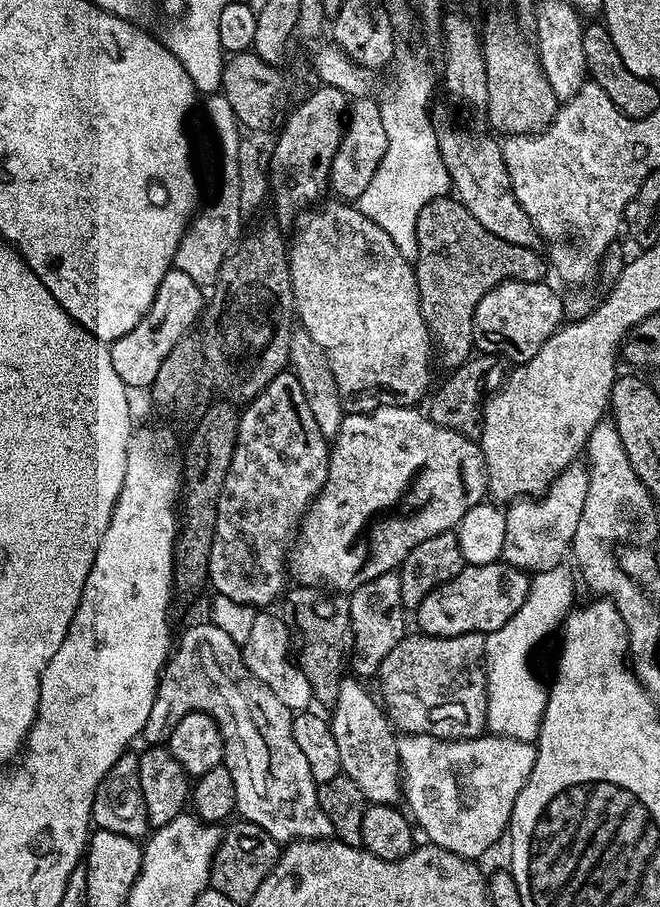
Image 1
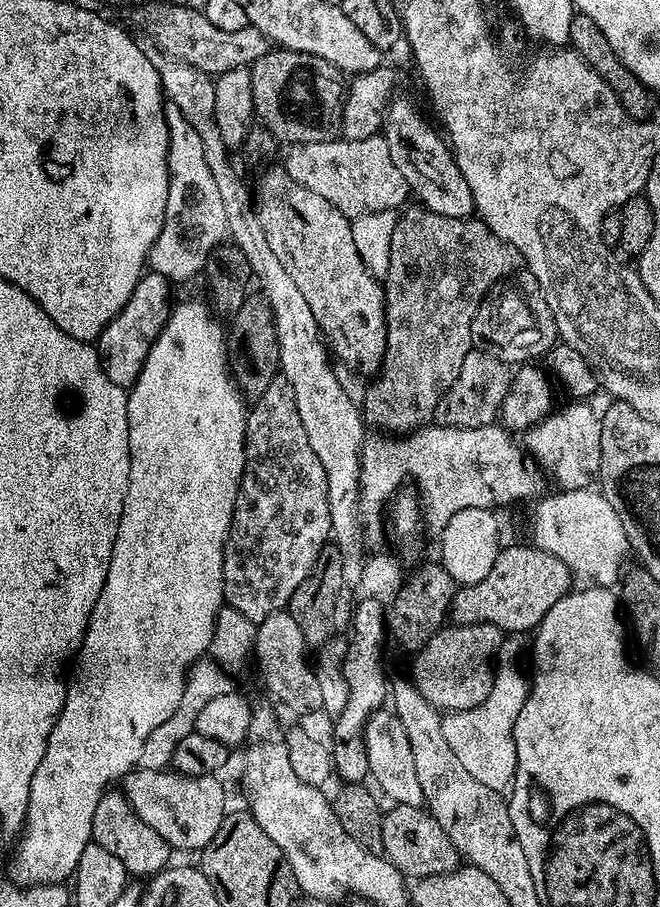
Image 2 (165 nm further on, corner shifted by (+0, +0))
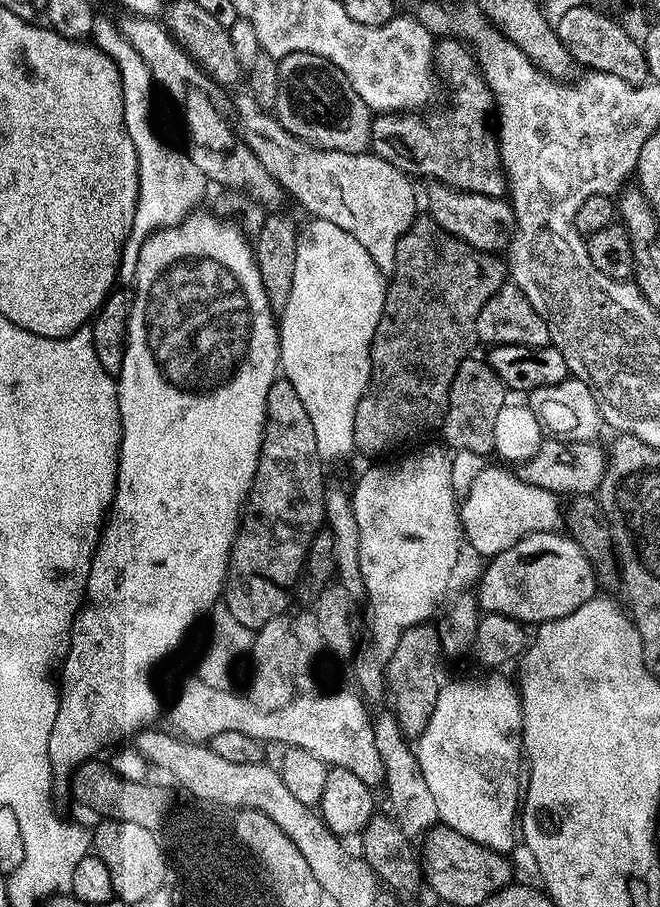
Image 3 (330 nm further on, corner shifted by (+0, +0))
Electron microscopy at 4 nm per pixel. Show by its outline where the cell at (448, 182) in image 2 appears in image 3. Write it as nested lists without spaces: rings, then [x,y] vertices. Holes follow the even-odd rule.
[[[437,182],[429,183],[427,186],[429,187],[427,215],[435,224],[442,226],[444,232],[483,252],[496,254],[507,249],[508,241],[516,230],[516,219],[512,213],[511,203],[507,199],[460,192],[456,188],[451,188],[449,184]]]

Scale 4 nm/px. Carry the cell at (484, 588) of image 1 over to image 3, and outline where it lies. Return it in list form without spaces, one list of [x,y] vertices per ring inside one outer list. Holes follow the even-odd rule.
[[[560,530],[530,534],[485,564],[488,565],[480,576],[479,607],[485,613],[504,613],[525,626],[539,626],[566,618],[566,614],[574,614],[578,606],[598,592],[597,565],[592,563],[579,541]]]

